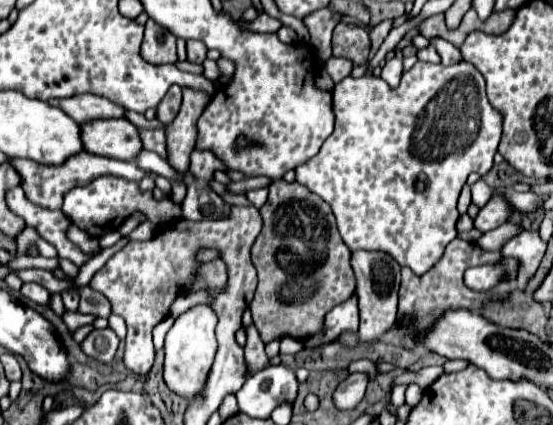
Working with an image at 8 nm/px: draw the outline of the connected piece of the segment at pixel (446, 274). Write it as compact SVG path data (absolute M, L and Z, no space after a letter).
M454 238L440 262L434 264L432 270L428 270L426 274L422 276L416 276L410 268L402 268L402 284L400 284L400 304L398 304L398 314L404 316L404 312L430 312L430 322L434 320L436 314L440 314L442 310L448 310L448 308L466 308L466 310L474 310L478 312L480 310L480 304L486 300L486 298L498 298L498 296L506 296L512 292L514 284L512 282L502 282L500 286L496 286L494 290L486 292L486 294L480 294L480 292L474 292L474 290L468 290L464 286L464 280L462 280L462 274L466 268L470 266L482 266L482 264L496 264L500 262L502 254L500 252L486 252L478 246L474 246L472 242L464 242L460 238Z

